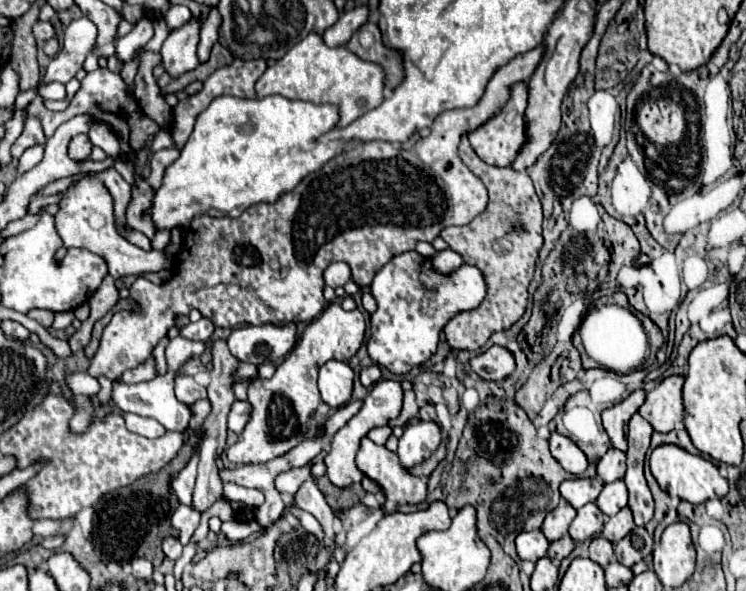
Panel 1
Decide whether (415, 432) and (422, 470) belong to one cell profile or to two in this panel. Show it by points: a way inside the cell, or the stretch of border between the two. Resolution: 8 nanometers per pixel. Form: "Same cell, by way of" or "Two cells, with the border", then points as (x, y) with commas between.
Two cells, with the border (410, 470), (421, 465), (426, 459), (429, 459), (438, 450), (442, 439), (445, 437)

